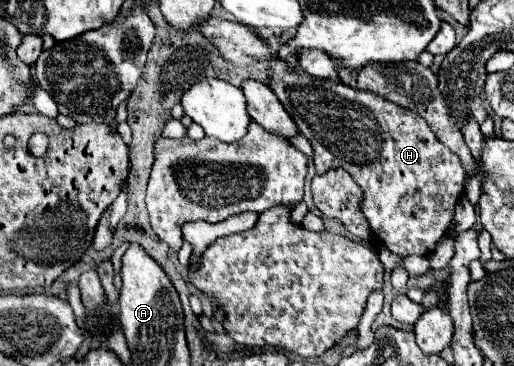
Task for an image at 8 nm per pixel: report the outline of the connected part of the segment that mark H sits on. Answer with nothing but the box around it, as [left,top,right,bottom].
[200,18,466,254]

